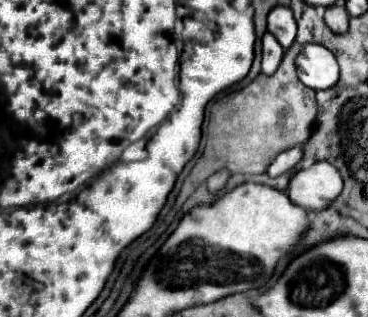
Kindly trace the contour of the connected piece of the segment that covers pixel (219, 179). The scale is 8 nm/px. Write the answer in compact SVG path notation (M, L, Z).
M217 170L207 178L207 188L209 190L221 190L229 178L229 170Z

